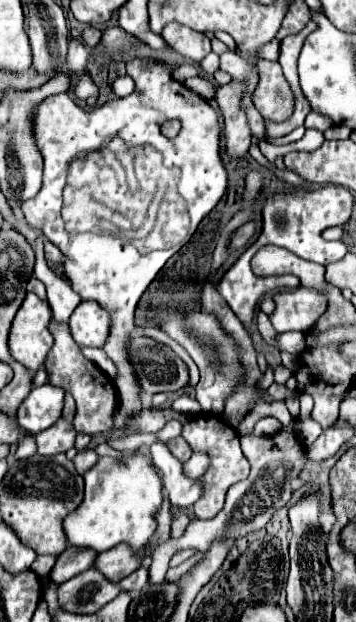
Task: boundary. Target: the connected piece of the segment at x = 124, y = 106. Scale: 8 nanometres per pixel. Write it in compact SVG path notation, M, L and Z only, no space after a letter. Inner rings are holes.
M132 58L126 63L126 73L136 85L136 92L126 98L108 100L106 104L90 110L76 106L67 92L52 95L40 103L34 120L34 134L38 148L44 154L44 182L32 200L20 204L26 222L42 230L42 234L64 254L66 276L80 298L96 300L112 316L112 328L104 350L118 368L118 378L114 382L118 390L114 428L118 430L126 426L128 416L142 408L138 400L140 386L126 356L126 342L134 332L136 304L168 258L191 239L202 218L214 210L228 188L228 174L220 158L222 128L218 122L218 110L212 108L206 98L188 90L182 82L176 82L156 60ZM174 118L182 122L182 130L170 140L160 134L160 126Z

